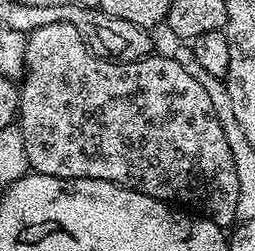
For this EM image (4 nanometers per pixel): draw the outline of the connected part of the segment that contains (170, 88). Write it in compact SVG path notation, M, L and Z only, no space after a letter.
M70 23L43 25L39 29L28 32L25 41L25 74L19 83L19 98L17 100L16 126L23 133L23 145L27 145L27 161L30 168L38 175L50 175L60 179L98 179L126 187L132 191L143 193L147 197L155 197L162 203L170 205L185 205L190 203L192 210L198 216L217 223L223 229L234 226L238 218L239 177L235 173L235 161L231 157L231 145L227 145L227 137L223 137L223 125L219 125L219 117L215 113L215 105L211 105L211 97L207 97L203 85L179 65L168 54L154 53L144 59L136 59L130 63L114 63L111 59L102 59L93 54L85 39Z

